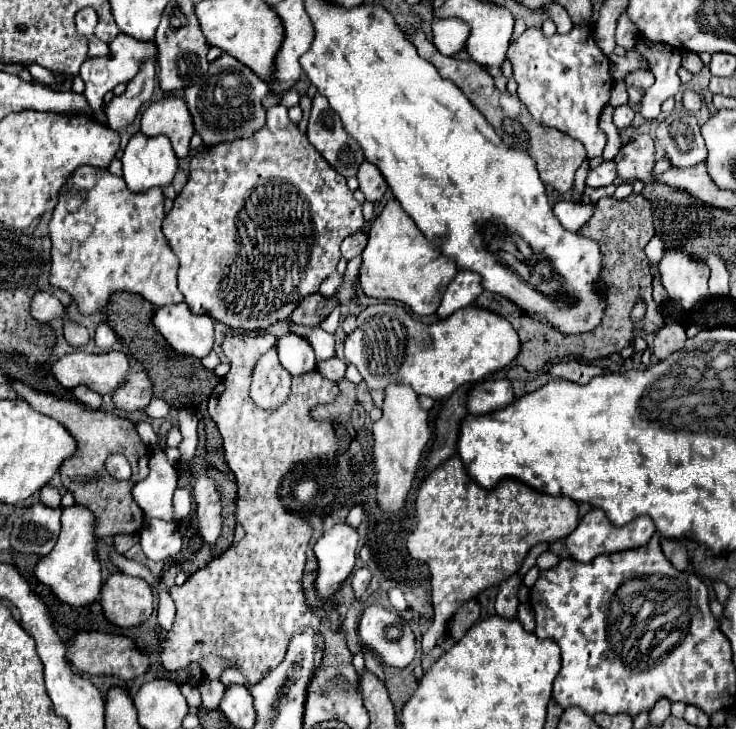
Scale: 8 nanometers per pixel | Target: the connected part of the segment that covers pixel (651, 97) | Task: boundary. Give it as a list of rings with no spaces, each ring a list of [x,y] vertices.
[[[639,41],[637,49],[647,57],[649,69],[655,75],[655,83],[639,103],[639,113],[645,119],[655,119],[661,113],[661,103],[681,91],[681,79],[677,75],[681,53],[677,49],[665,49],[665,45],[651,45],[651,41]]]

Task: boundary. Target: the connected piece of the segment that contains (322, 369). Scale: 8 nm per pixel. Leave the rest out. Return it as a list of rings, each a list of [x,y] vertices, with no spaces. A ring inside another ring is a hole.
[[[327,359],[327,361],[317,361],[317,371],[323,375],[323,377],[327,377],[327,379],[331,379],[331,381],[339,381],[339,379],[343,379],[345,377],[345,361],[341,361],[341,359]]]

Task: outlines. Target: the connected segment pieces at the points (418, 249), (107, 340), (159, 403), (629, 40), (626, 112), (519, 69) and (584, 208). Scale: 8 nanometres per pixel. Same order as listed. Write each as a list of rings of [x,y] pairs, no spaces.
[[[395,199],[387,201],[383,213],[371,223],[369,229],[369,243],[363,251],[363,263],[359,269],[361,291],[367,297],[401,301],[417,315],[433,315],[455,275],[455,261],[441,257],[437,247],[425,239],[415,221],[401,209]]]
[[[101,323],[101,325],[97,327],[97,331],[95,331],[93,341],[95,341],[97,347],[109,349],[109,347],[117,341],[117,337],[115,337],[115,333],[111,333],[111,329],[107,329],[107,323]]]
[[[153,397],[151,399],[151,403],[143,409],[149,417],[161,417],[161,419],[167,419],[167,413],[169,413],[169,405],[163,401],[163,399],[159,399],[159,397]]]
[[[623,13],[623,17],[619,17],[617,35],[615,35],[617,45],[621,45],[621,47],[625,47],[625,49],[631,49],[631,47],[635,47],[637,39],[639,39],[639,33],[637,33],[635,25],[633,25],[631,19],[627,17],[627,13]]]
[[[621,105],[613,113],[613,123],[617,129],[627,129],[633,123],[633,117],[635,117],[633,109],[629,105]]]
[[[573,25],[567,35],[545,37],[541,27],[527,27],[523,35],[509,45],[507,57],[513,63],[513,77],[519,85],[517,95],[541,125],[555,127],[569,137],[581,141],[587,159],[603,153],[607,137],[599,129],[599,115],[609,103],[613,77],[609,73],[609,57],[595,43],[589,25]]]
[[[559,201],[553,207],[561,225],[571,231],[579,231],[579,227],[587,223],[589,217],[593,215],[593,209],[595,203],[571,203],[571,201]]]

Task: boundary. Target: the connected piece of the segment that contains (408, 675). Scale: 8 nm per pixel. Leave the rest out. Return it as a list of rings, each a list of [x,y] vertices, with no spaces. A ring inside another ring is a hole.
[[[385,667],[385,687],[389,691],[389,697],[395,705],[395,709],[401,709],[407,703],[407,697],[417,687],[417,681],[413,677],[413,667],[409,667],[409,669]]]

